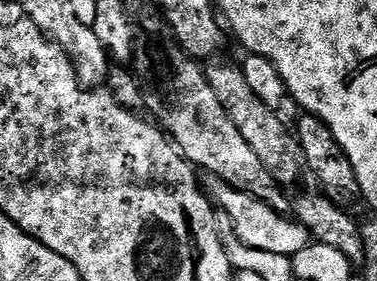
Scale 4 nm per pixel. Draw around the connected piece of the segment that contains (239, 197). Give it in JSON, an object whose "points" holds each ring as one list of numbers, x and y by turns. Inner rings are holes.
{"points":[[207,174,202,181,203,190,217,207,224,209,230,217,234,231,241,246,248,249,268,251,269,254,284,254,294,256,302,251,311,242,310,232,301,225,301,222,288,218,268,207,247,192,240,192,214,174]]}

